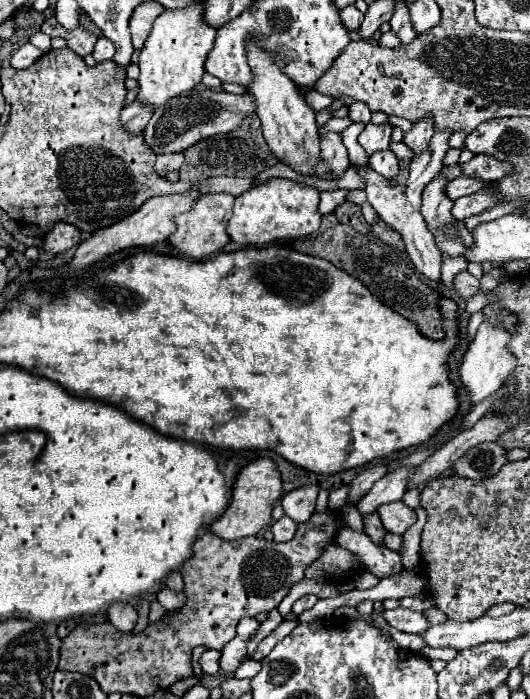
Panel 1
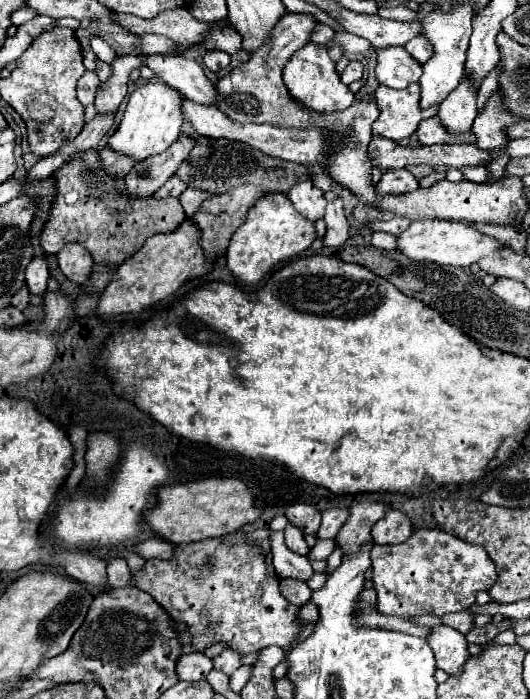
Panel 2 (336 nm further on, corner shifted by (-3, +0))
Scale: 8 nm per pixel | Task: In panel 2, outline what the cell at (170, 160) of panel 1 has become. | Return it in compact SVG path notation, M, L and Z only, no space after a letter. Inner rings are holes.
M171 176L157 192L155 192L155 196L159 196L159 198L167 198L167 196L179 196L183 190L187 188L187 184L183 184L183 180L179 180L179 176Z

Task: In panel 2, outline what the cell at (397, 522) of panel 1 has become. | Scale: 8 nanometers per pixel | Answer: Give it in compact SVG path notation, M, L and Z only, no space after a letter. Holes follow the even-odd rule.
M389 510L385 518L381 518L373 526L373 542L375 544L401 544L413 534L413 522L407 514L399 510Z

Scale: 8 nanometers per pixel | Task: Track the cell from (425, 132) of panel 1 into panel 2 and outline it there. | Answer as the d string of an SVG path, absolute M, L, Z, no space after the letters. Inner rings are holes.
M459 8L449 14L443 12L433 12L423 20L423 34L429 38L433 44L433 56L429 62L423 64L423 76L419 80L421 84L421 108L431 108L443 102L455 86L459 86L459 80L463 78L463 66L465 66L465 56L467 56L467 46L469 46L469 36L471 36L471 18L473 10L471 8Z

